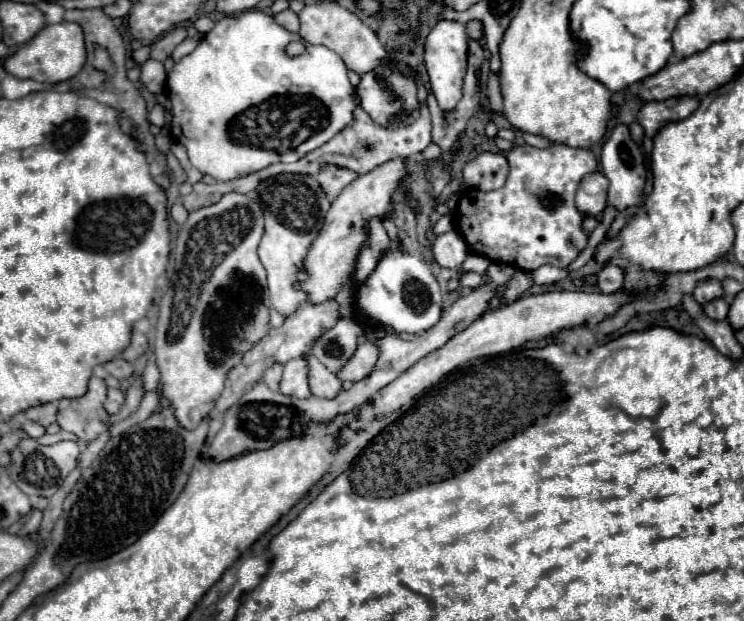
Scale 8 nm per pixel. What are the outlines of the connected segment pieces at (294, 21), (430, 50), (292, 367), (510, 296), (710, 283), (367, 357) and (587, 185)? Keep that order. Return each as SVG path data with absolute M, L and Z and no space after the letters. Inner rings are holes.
M283 10L283 12L275 14L275 22L281 24L283 28L287 28L289 32L297 32L299 30L299 16L293 10Z
M439 20L425 38L425 66L441 110L453 110L455 104L461 100L463 76L467 68L467 42L469 38L465 32L465 24L459 24L455 20Z
M295 358L285 364L283 380L281 380L281 394L295 396L295 398L309 398L311 390L307 384L307 360Z
M519 270L513 278L511 278L511 282L507 284L507 288L505 288L505 302L509 304L509 302L513 302L513 300L517 300L519 296L523 296L529 288L533 288L533 278L531 278L531 274L527 274L527 272L523 272L523 270Z
M707 278L707 280L697 282L697 286L695 286L695 290L693 290L693 296L695 296L695 300L697 300L699 304L705 306L707 302L711 302L711 300L723 296L721 282L715 280L715 278Z
M363 340L355 352L355 356L347 362L347 366L341 368L341 372L337 374L341 380L351 380L351 382L359 382L363 378L367 378L371 374L371 370L375 368L375 360L379 358L379 348L375 342L371 340Z
M601 172L585 176L577 190L577 208L583 216L597 216L607 206L609 180Z

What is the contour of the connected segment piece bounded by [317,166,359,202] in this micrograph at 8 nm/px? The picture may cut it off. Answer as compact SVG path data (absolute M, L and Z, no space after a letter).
M323 166L321 172L317 174L319 186L323 188L323 192L327 192L327 198L333 202L335 196L339 196L339 192L349 186L359 174L345 170L345 168L337 168L337 166Z

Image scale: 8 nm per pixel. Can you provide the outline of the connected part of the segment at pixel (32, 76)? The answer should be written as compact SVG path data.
M59 22L59 24L47 24L43 30L39 30L33 40L23 44L17 52L13 52L3 62L3 68L7 70L7 74L13 74L19 80L37 80L45 84L57 84L57 82L73 78L83 68L85 56L87 52L85 52L81 26L71 22Z

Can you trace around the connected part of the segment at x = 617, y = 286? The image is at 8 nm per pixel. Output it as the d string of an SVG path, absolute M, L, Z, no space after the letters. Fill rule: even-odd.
M605 264L599 272L597 272L597 286L603 294L613 294L617 290L621 290L623 286L623 272L619 266L613 264Z

